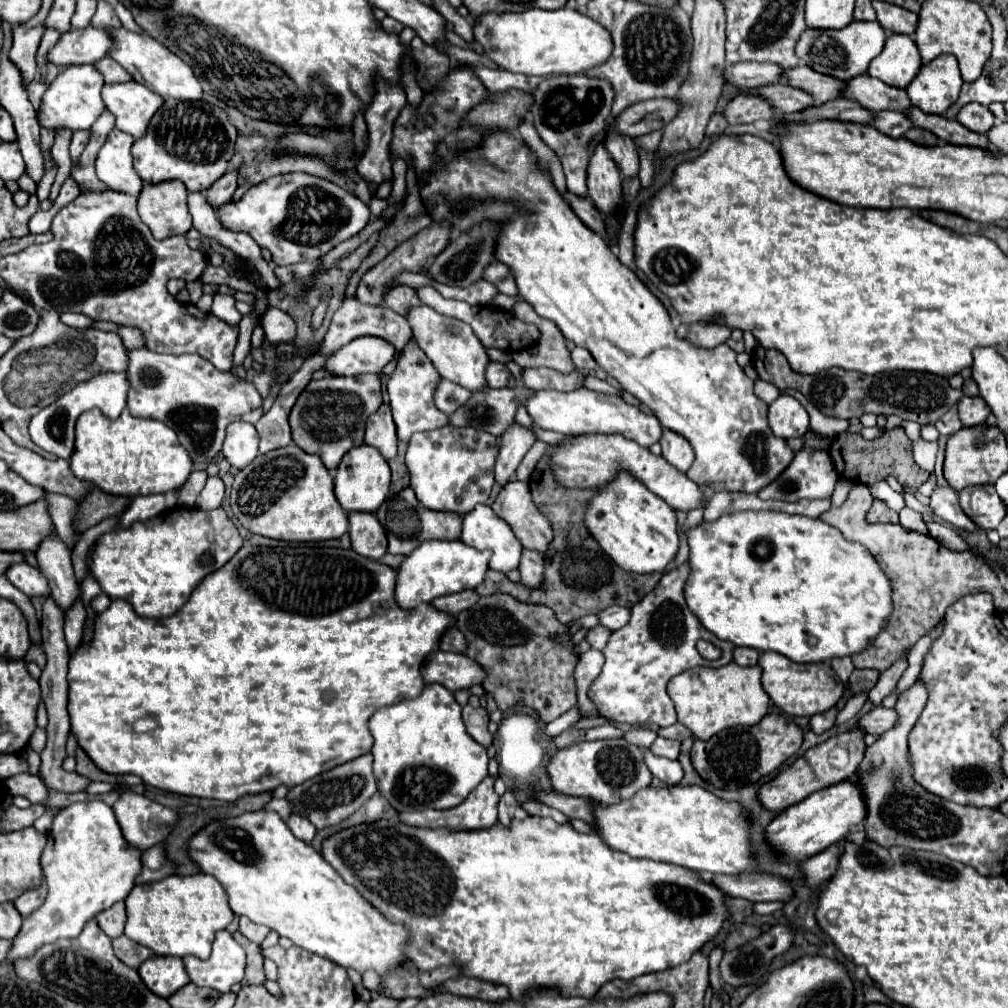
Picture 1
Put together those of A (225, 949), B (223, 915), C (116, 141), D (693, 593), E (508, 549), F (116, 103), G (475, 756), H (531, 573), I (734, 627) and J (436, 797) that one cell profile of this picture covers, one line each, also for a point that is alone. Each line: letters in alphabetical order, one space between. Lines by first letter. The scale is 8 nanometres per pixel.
A
B
C
D I
E
F
G J
H

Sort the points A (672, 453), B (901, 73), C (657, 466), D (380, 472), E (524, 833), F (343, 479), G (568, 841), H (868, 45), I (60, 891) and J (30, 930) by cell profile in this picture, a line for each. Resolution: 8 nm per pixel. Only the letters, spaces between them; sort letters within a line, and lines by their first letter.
A
B
C
D F
E G
H
I J

